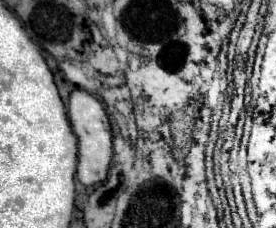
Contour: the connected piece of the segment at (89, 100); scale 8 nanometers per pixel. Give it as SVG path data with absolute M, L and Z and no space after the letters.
M73 90L67 106L67 116L71 122L73 132L77 134L79 140L79 164L77 164L77 178L85 186L99 184L107 178L109 164L113 158L113 132L109 126L109 118L105 114L103 104L89 92L85 90Z

